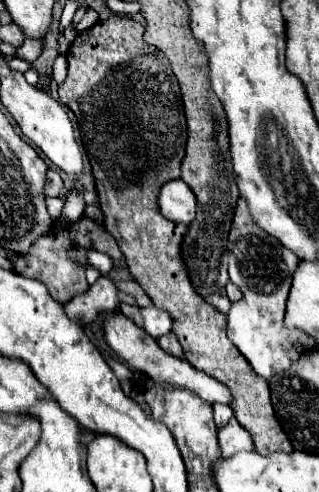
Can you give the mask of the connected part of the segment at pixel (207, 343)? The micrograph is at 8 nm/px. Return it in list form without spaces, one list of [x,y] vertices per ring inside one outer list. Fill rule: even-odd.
[[[111,16],[105,22],[97,22],[89,30],[77,34],[75,42],[71,44],[67,52],[69,60],[69,72],[63,84],[59,84],[59,100],[67,104],[73,114],[77,116],[79,130],[83,136],[83,144],[87,150],[87,156],[93,166],[93,176],[99,192],[101,210],[105,214],[105,230],[117,240],[121,252],[125,254],[127,266],[131,276],[141,284],[141,288],[149,294],[153,300],[153,306],[159,310],[169,312],[173,320],[173,334],[179,338],[185,360],[195,366],[197,370],[205,370],[209,376],[219,380],[231,390],[231,408],[235,412],[235,418],[239,424],[253,436],[255,450],[259,454],[273,454],[273,452],[293,452],[291,440],[283,432],[281,424],[275,418],[271,398],[269,398],[269,386],[265,380],[261,380],[253,368],[249,368],[249,362],[237,352],[233,342],[227,338],[227,318],[213,310],[211,304],[201,300],[201,296],[195,294],[187,268],[181,260],[181,240],[187,232],[185,224],[175,224],[161,216],[157,206],[157,194],[159,188],[173,178],[179,178],[179,166],[185,154],[185,142],[187,142],[187,124],[183,116],[183,102],[179,94],[177,80],[171,72],[169,62],[165,56],[159,54],[157,48],[143,42],[143,30],[145,26],[131,20],[129,16]],[[139,54],[155,54],[155,62],[161,62],[161,68],[135,68]]]

